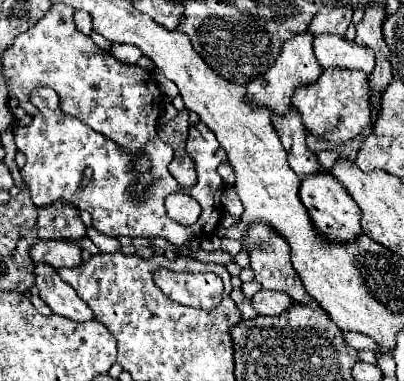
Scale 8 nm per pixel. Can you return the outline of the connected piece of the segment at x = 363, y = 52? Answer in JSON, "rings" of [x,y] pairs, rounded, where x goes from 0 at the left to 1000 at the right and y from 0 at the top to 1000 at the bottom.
{"rings":[[[837,89],[782,94],[777,142],[797,178],[856,173],[866,184],[896,184],[906,194],[921,194],[926,184],[926,131]]]}

